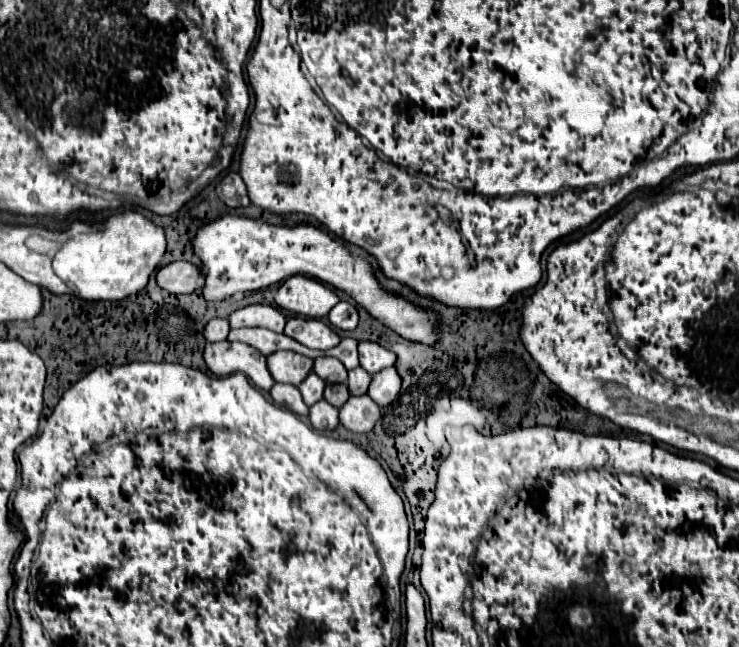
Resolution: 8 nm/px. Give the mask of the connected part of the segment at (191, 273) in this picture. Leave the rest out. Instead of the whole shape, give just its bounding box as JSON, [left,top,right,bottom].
[156,262,202,294]

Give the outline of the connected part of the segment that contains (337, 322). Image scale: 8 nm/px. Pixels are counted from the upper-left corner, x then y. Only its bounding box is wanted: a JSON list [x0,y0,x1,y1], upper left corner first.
[328,302,358,330]

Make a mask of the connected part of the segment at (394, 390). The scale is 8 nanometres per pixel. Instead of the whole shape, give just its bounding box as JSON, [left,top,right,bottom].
[368,368,400,406]

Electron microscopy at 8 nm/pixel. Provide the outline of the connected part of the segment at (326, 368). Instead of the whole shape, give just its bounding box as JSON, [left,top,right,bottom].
[312,358,346,384]

